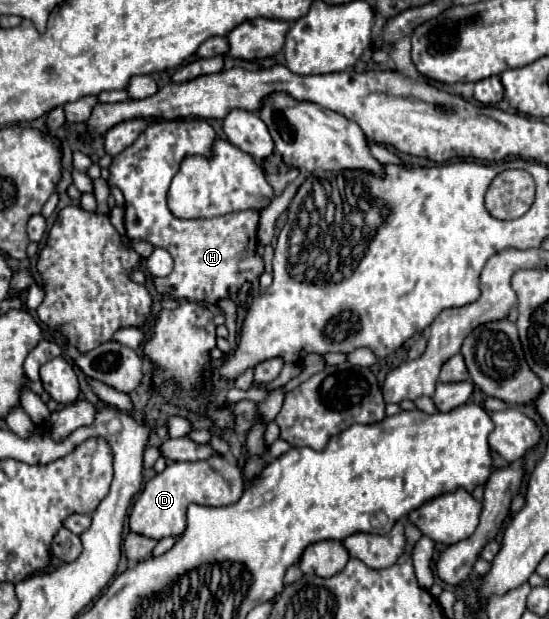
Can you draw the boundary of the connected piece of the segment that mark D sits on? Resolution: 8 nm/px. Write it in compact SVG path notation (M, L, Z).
M219 454L197 462L173 462L161 474L153 476L145 484L145 490L135 500L129 518L131 532L143 534L153 540L161 540L167 536L181 536L181 532L185 532L185 508L189 504L193 502L203 506L235 504L241 498L243 490L245 480L241 468Z

